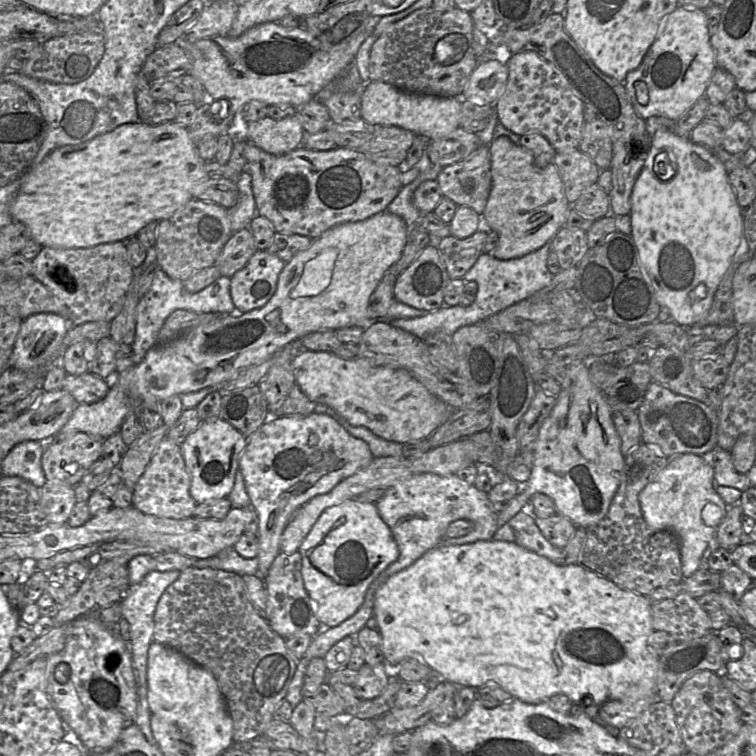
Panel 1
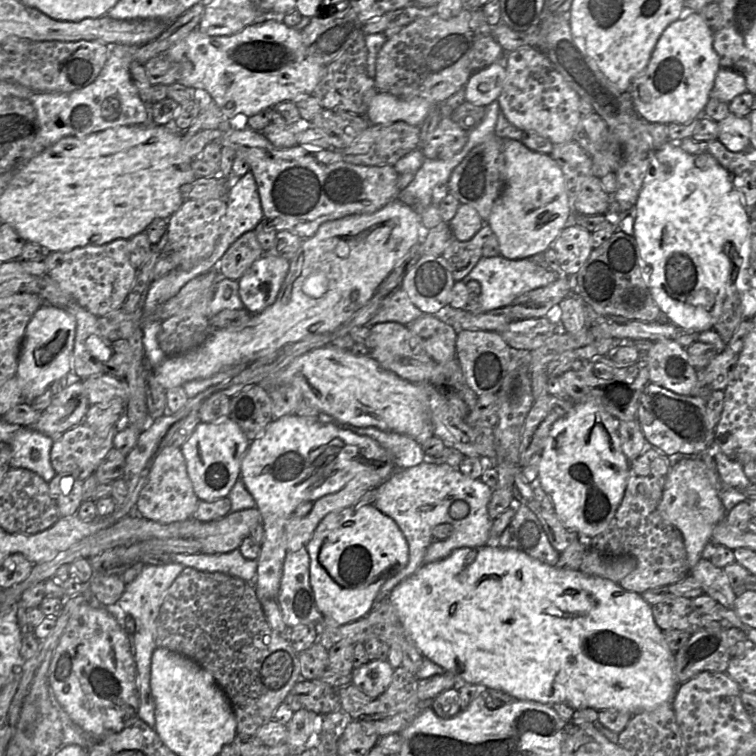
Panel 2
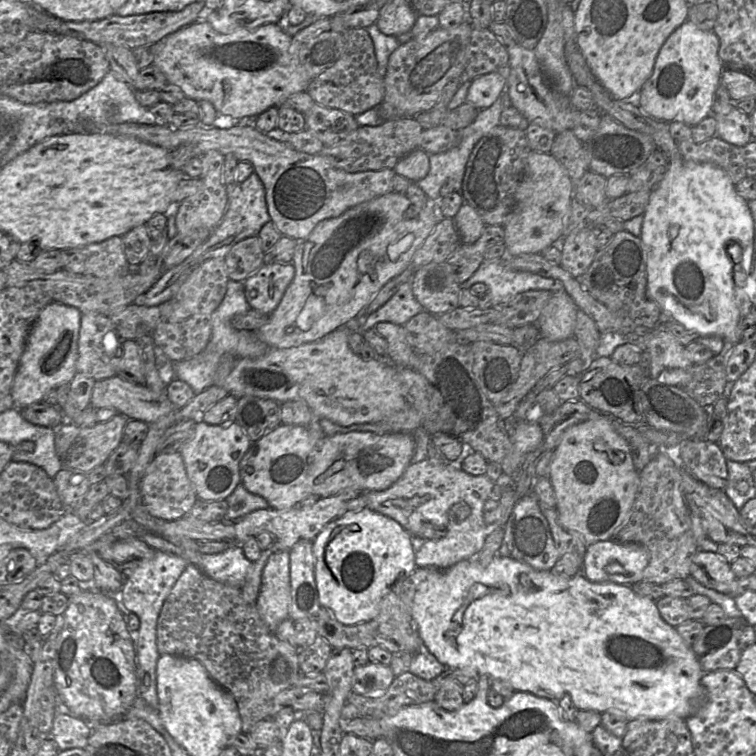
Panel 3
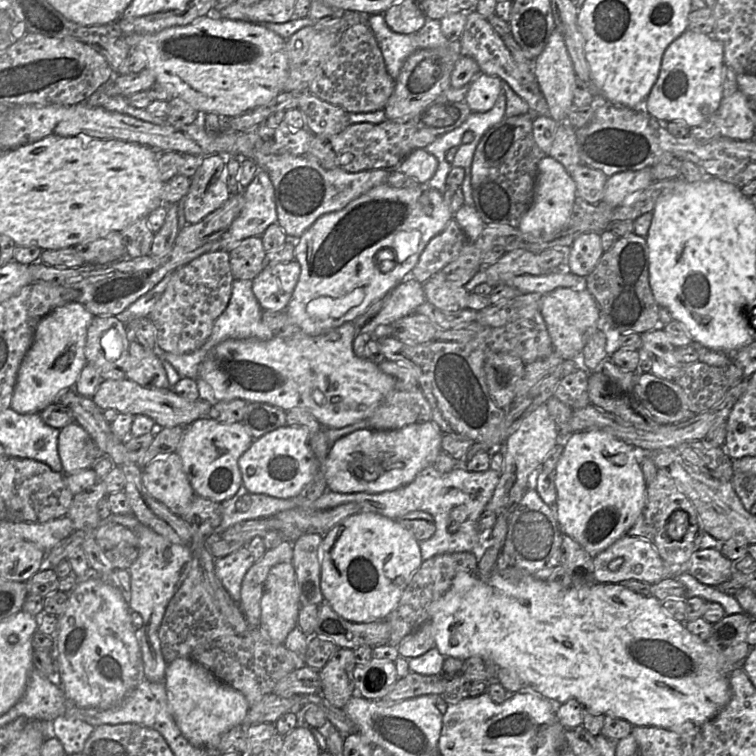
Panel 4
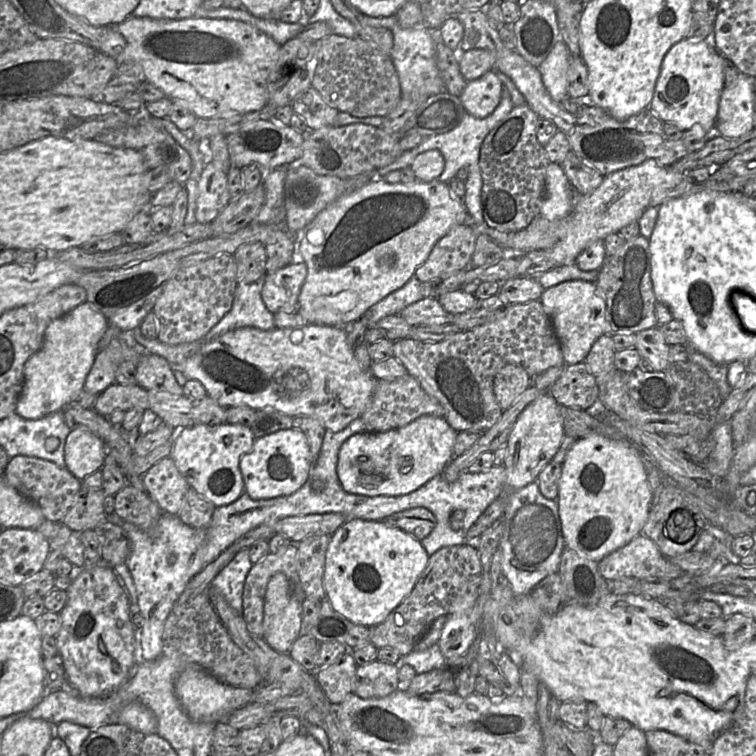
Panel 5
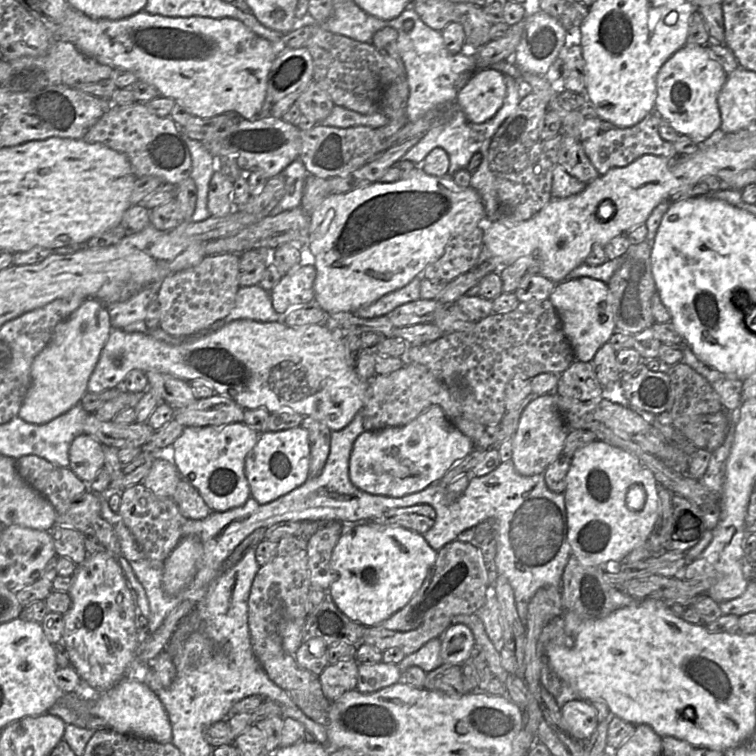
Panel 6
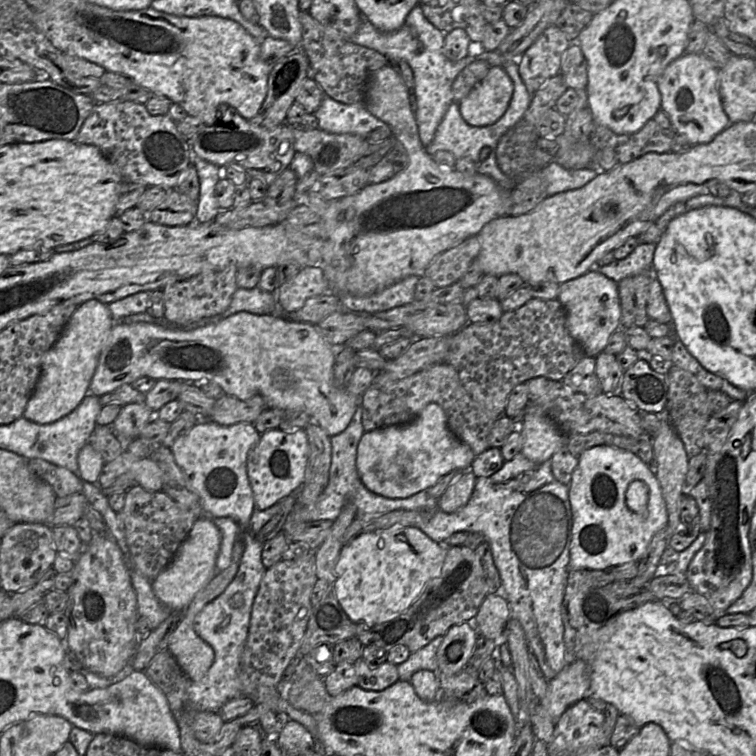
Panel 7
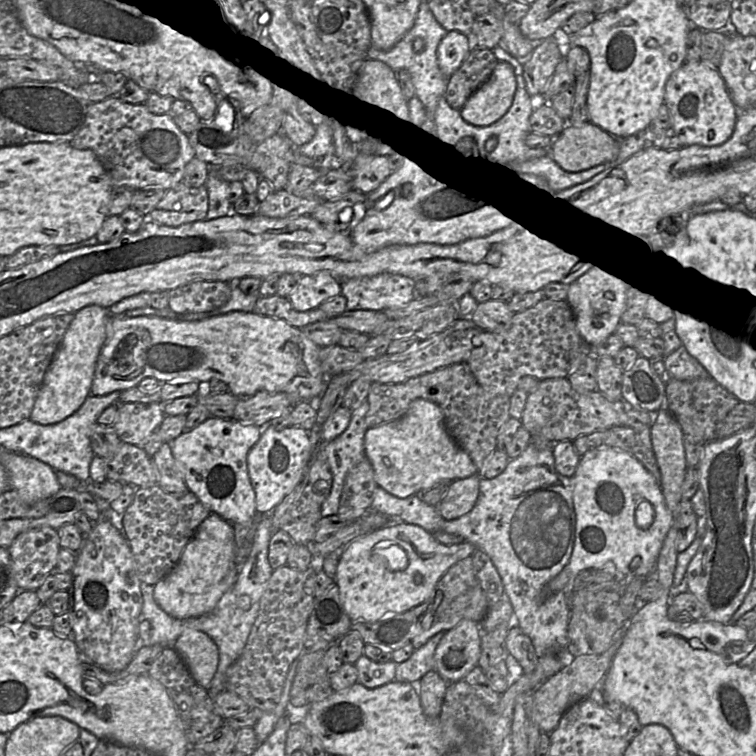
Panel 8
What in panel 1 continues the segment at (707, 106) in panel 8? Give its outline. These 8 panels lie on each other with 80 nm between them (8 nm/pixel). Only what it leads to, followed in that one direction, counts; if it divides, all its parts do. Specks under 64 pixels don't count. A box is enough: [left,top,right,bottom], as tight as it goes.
[623,6,717,121]

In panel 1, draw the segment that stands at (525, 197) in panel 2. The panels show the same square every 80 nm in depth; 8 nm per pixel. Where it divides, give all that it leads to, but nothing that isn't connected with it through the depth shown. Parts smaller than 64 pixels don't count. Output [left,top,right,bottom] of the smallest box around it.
[483,137,571,260]

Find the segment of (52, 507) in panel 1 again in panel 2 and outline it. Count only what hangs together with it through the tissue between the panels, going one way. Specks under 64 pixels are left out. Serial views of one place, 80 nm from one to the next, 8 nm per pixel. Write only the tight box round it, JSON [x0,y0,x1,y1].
[48,473,84,517]

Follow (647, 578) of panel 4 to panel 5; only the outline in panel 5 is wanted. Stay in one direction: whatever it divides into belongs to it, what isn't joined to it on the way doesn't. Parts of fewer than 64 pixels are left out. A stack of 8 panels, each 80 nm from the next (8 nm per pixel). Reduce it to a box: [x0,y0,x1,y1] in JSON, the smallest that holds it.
[597,535,682,580]

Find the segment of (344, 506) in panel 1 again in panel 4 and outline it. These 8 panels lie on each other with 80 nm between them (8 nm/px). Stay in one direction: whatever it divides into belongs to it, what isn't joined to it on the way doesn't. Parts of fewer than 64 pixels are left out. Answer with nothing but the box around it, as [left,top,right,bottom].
[320,511,423,622]

